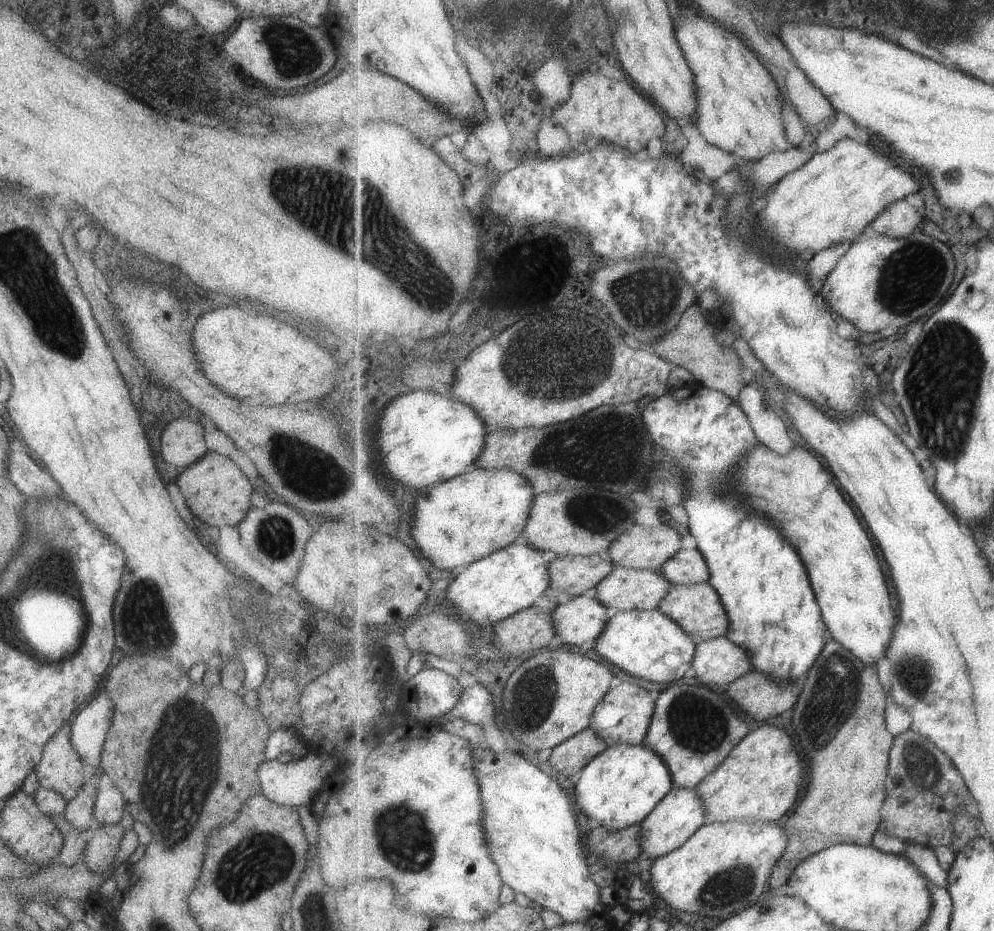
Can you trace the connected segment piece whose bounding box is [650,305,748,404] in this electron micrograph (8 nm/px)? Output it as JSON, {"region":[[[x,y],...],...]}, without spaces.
{"region":[[[690,306],[685,311],[679,326],[650,347],[674,366],[681,366],[692,372],[694,380],[699,384],[723,392],[737,404],[741,404],[739,392],[748,385],[748,382],[741,377],[741,365],[743,366],[741,359],[732,347],[725,348],[725,344],[717,340],[715,328],[707,322],[700,306]]]}

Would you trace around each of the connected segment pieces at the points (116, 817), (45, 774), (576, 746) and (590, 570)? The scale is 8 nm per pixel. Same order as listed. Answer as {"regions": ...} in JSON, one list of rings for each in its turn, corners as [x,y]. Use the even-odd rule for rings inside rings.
{"regions":[[[[114,786],[99,791],[93,804],[93,825],[117,825],[123,816],[123,806],[121,792]]],[[[65,724],[45,742],[43,752],[41,752],[41,760],[34,770],[38,786],[61,794],[66,802],[69,802],[77,794],[77,790],[85,782],[83,780],[83,764],[71,746],[69,726],[70,724]]],[[[586,728],[556,746],[548,760],[557,772],[571,776],[581,771],[607,747],[607,742],[597,734],[595,728]]],[[[561,556],[549,564],[549,574],[552,576],[551,587],[560,592],[567,592],[571,597],[593,593],[596,586],[616,569],[613,560],[602,556]]]]}

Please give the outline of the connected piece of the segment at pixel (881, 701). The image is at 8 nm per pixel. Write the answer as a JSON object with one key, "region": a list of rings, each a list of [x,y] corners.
{"region":[[[827,638],[821,660],[811,668],[801,700],[795,706],[793,724],[797,726],[801,748],[807,748],[809,752],[809,792],[807,796],[801,796],[801,802],[788,817],[786,827],[790,841],[770,878],[773,895],[791,880],[797,866],[814,853],[839,843],[873,844],[873,838],[884,821],[882,807],[888,795],[888,770],[894,741],[885,715],[887,693],[881,686],[876,664],[865,664],[835,638]]]}

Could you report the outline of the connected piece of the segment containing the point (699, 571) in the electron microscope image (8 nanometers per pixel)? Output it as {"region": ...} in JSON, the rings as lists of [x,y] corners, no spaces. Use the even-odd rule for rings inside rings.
{"region":[[[681,548],[677,556],[667,560],[661,568],[663,576],[673,585],[693,585],[709,582],[711,571],[701,551]]]}

